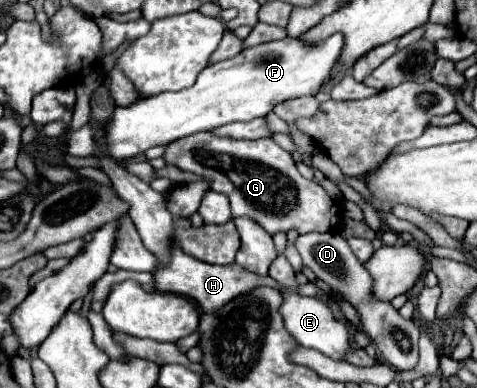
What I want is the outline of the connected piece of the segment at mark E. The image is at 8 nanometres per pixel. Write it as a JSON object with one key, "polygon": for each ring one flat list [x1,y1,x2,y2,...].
{"polygon":[[278,257,272,267,270,267,270,277,278,283,280,293,282,293,282,305,280,305,280,315,284,319,284,325,288,333,298,341,302,347,316,349,324,355,330,355,332,359,342,359,344,353,350,349,350,333,342,321,338,321,330,309,330,305,324,299,316,297,304,297,296,291,298,281,292,265,286,261,286,257]]}

